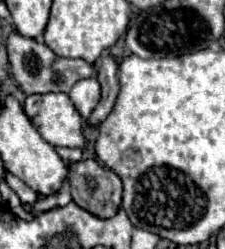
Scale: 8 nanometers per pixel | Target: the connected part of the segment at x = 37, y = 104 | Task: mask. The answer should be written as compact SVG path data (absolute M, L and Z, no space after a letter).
M66 93L28 95L24 111L42 135L54 147L84 147L82 117Z

